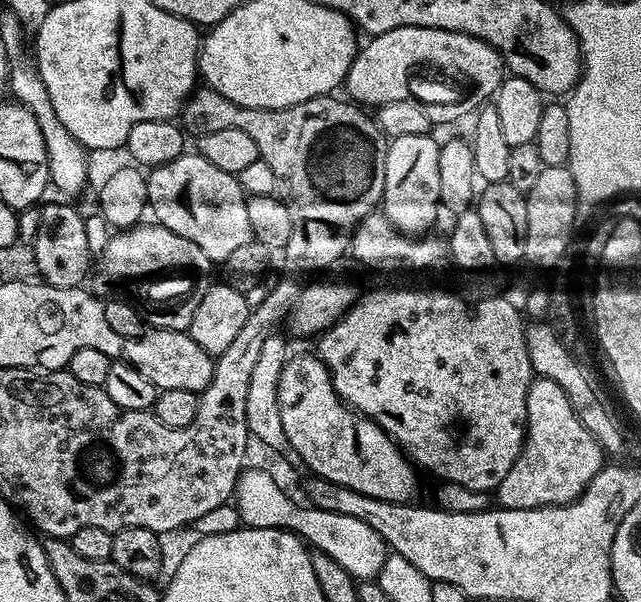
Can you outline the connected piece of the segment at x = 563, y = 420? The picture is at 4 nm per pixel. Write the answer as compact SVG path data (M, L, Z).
M543 378L533 379L526 394L526 418L528 423L524 434L524 445L514 462L510 466L510 474L502 478L502 482L494 490L502 508L545 508L548 504L568 504L577 500L586 490L586 486L606 464L606 453L600 443L593 438L590 430L582 426L582 422L574 414L570 406L570 398L558 386L558 382L550 382Z

